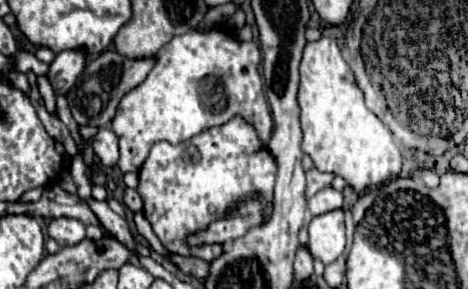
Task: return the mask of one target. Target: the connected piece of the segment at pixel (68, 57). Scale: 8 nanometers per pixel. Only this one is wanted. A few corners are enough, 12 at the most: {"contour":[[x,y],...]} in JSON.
{"contour":[[61,51],[45,75],[65,95],[85,67],[81,51]]}

